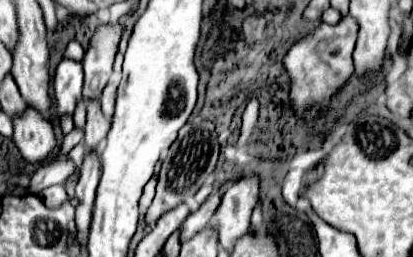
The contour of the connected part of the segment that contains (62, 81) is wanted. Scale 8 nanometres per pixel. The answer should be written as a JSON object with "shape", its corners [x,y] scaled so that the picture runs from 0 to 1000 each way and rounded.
{"shape":[[[153,226],[128,304],[128,397],[138,451],[177,444],[182,412],[201,389],[201,257],[186,233]]]}

